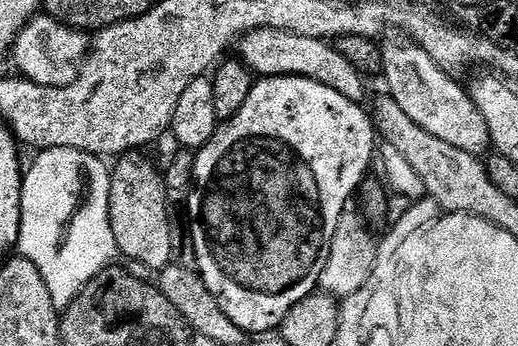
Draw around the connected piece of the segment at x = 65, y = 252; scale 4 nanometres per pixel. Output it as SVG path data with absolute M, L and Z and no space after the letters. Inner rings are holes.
M55 146L34 155L35 162L23 173L17 249L43 270L56 302L66 307L119 253L110 225L111 174L94 153L72 146Z

